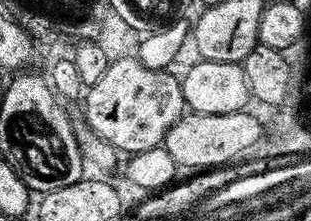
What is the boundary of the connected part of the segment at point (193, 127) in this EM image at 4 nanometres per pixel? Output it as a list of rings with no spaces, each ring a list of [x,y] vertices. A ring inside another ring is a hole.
[[[249,110],[211,115],[183,114],[166,134],[164,146],[168,157],[172,157],[172,161],[179,168],[190,167],[186,169],[222,167],[225,163],[243,158],[257,148],[264,134],[263,120],[261,123],[256,116],[250,114]]]

